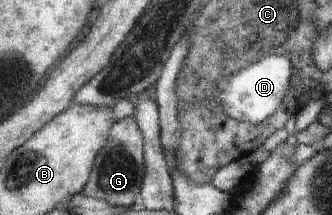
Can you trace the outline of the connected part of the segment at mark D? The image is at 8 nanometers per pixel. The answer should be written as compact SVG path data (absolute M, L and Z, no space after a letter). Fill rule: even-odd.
M269 55L225 78L217 86L217 102L223 112L235 120L259 124L280 106L292 83L292 62L285 55Z

